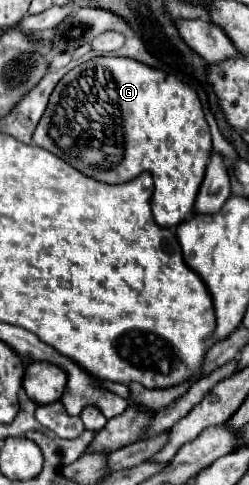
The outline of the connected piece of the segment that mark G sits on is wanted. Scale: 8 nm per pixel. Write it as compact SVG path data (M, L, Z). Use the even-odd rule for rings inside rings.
M93 57L91 61L73 67L57 83L35 133L39 133L39 129L43 129L43 137L47 137L43 149L97 181L125 183L139 173L149 171L155 181L151 197L153 219L161 227L177 227L183 219L191 217L211 155L211 133L197 91L179 77L131 57Z

